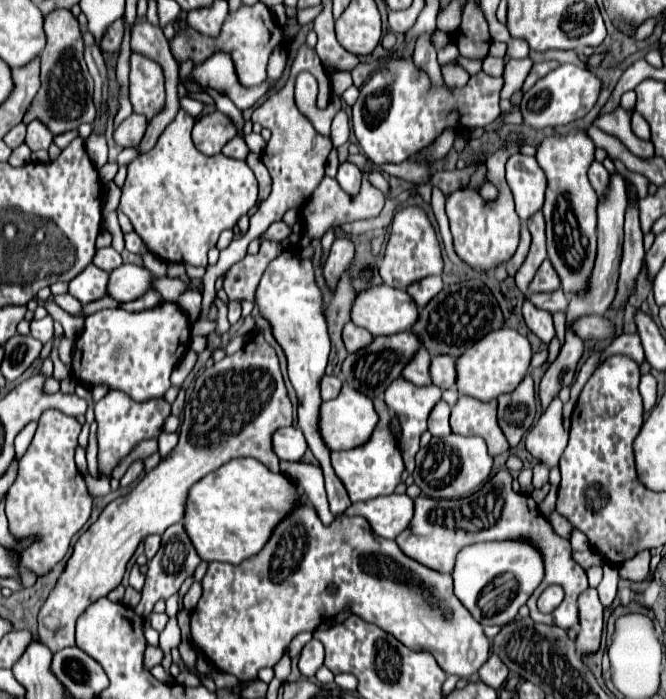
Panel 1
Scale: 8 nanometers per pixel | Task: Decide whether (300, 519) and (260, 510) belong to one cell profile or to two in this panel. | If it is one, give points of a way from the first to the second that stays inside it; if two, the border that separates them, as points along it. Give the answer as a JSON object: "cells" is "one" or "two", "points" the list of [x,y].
{"cells":"two","points":[[261,551],[270,540],[270,535],[277,528],[277,524],[285,520],[293,512],[293,506],[295,506],[297,500],[302,495]]}

